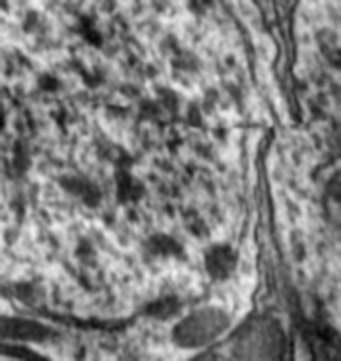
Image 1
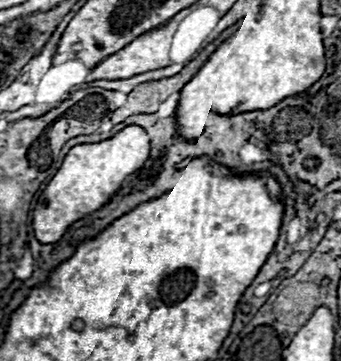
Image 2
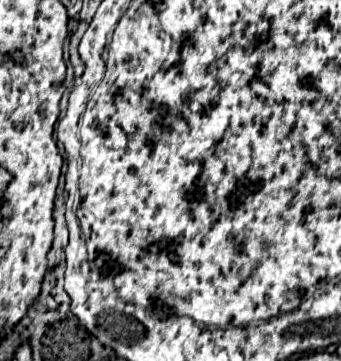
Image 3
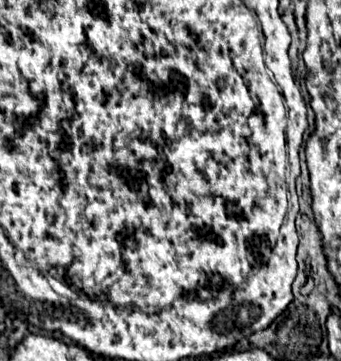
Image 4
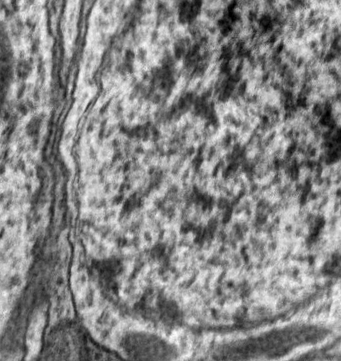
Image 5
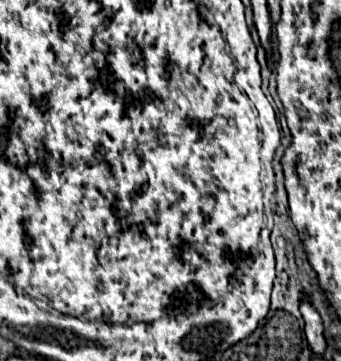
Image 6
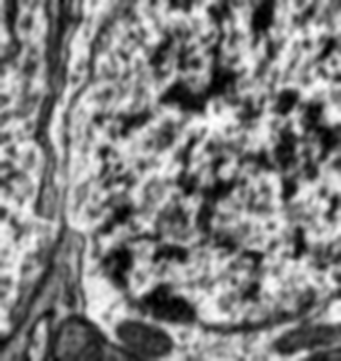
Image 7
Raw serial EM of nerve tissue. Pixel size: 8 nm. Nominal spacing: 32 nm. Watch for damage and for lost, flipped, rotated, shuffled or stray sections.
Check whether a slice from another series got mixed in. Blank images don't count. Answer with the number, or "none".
2

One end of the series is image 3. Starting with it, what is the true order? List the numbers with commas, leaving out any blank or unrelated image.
3, 1, 4, 7, 6, 5

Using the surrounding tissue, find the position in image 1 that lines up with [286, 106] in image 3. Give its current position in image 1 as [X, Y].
[38, 105]

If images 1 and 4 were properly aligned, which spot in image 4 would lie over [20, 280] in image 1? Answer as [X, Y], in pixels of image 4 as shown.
[58, 262]

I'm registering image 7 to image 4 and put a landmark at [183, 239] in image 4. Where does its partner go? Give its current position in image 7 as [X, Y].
[194, 258]

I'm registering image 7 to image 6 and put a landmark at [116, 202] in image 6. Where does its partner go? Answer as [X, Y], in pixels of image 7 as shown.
[210, 198]

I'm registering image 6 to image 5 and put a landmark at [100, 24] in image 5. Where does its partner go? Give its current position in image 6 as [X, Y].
[230, 13]

